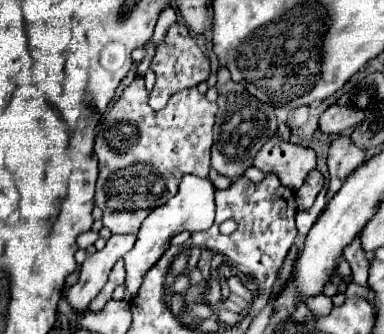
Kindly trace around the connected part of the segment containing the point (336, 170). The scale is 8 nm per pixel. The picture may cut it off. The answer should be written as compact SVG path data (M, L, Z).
M340 135L336 141L332 141L328 151L327 165L330 169L330 182L327 191L327 202L344 185L348 175L360 167L366 161L364 149L356 147L350 139L350 135Z

